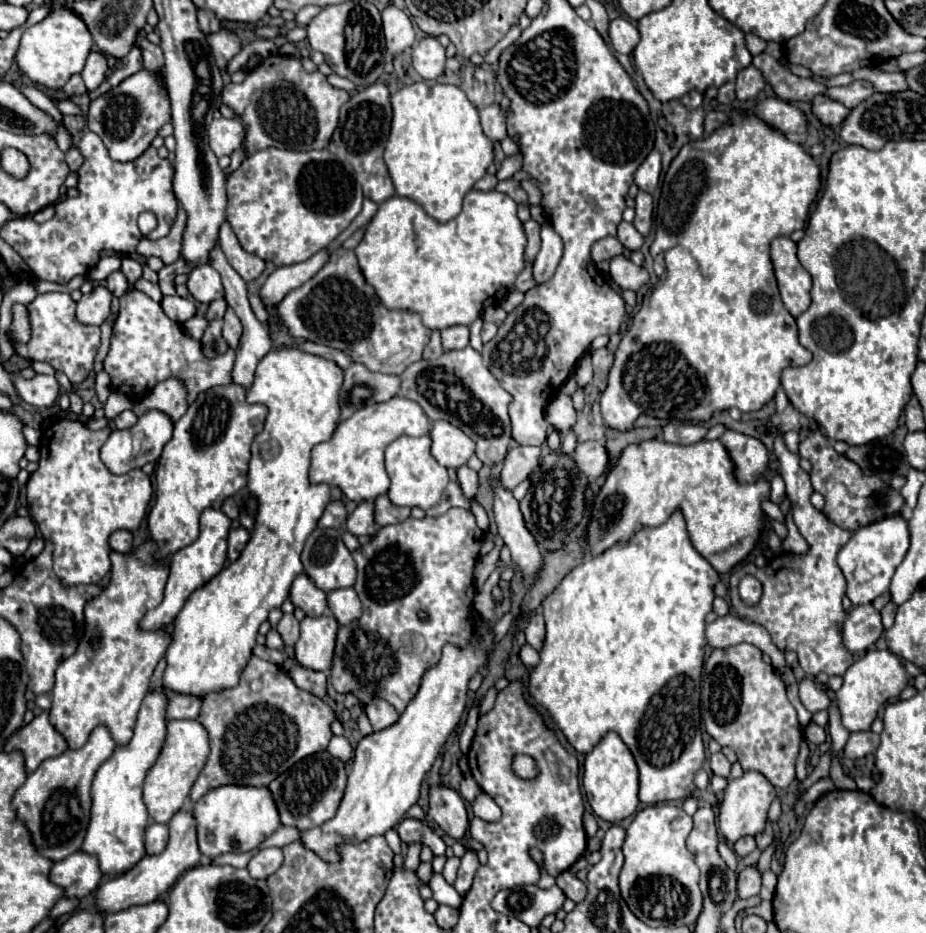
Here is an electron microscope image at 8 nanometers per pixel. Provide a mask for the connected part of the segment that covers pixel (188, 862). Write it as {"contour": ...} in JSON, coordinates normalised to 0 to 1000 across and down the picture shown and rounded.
{"contour":[[[193,868],[183,879],[180,909],[172,917],[157,917],[150,926],[146,926],[133,939],[126,939],[126,941],[109,947],[103,956],[103,975],[107,980],[118,980],[118,977],[137,975],[141,971],[167,967],[176,956],[180,956],[189,947],[189,943],[193,941],[195,935],[213,928],[215,920],[217,920],[217,913],[215,913],[215,905],[213,905],[213,881],[208,877],[208,870]]]}

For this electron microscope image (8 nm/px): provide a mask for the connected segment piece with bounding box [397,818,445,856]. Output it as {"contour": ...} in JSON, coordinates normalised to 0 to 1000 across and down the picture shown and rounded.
{"contour":[[[437,877],[431,885],[429,885],[429,892],[433,896],[433,900],[442,907],[446,902],[455,902],[457,907],[463,907],[468,911],[470,917],[476,917],[481,915],[481,902],[455,879],[448,879],[448,877]]]}

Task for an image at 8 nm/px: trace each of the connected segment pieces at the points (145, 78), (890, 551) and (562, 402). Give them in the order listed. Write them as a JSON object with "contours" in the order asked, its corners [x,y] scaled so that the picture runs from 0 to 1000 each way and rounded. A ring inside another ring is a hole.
{"contours":[[[[148,77],[135,84],[126,94],[120,94],[111,103],[98,107],[94,120],[94,135],[103,141],[118,161],[118,167],[126,174],[141,174],[150,169],[170,146],[172,137],[183,131],[183,105],[176,96],[174,86],[170,86],[163,77]]],[[[975,551],[958,553],[954,557],[930,564],[921,570],[919,579],[906,589],[904,602],[915,620],[915,639],[921,650],[941,647],[947,639],[960,632],[967,609],[973,605],[982,589],[982,564]],[[930,622],[930,624],[928,624]]],[[[602,420],[593,435],[591,435],[591,442],[589,442],[589,450],[599,457],[606,465],[610,465],[619,454],[621,454],[621,437],[619,437],[619,431],[617,431],[617,424],[608,422],[608,420]]]]}

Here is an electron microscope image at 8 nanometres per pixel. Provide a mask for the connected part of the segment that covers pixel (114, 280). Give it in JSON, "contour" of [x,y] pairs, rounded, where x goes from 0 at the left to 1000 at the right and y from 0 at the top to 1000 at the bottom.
{"contour":[[[129,289],[122,292],[122,294],[118,294],[116,300],[113,300],[113,304],[116,304],[118,313],[120,313],[124,319],[131,319],[131,317],[139,311],[139,304],[137,304],[135,296],[133,296]]]}

